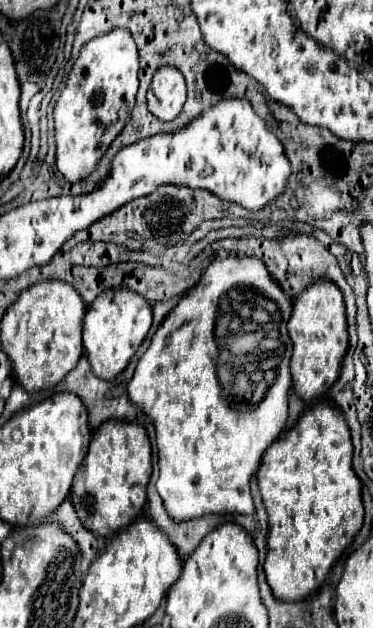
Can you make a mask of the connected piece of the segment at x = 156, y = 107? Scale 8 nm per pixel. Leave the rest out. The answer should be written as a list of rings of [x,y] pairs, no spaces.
[[[163,66],[153,74],[147,92],[149,112],[159,120],[173,120],[185,104],[185,80],[175,66]]]

